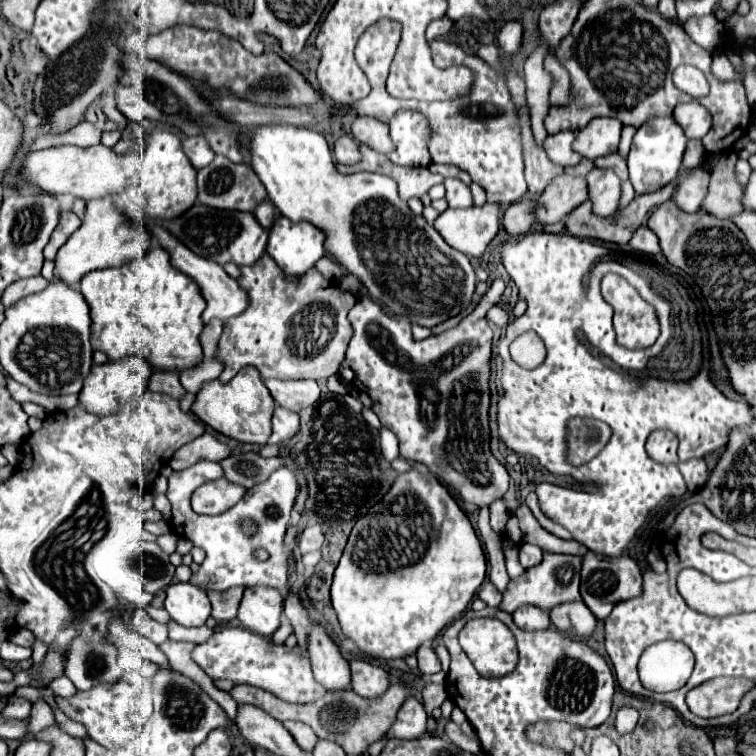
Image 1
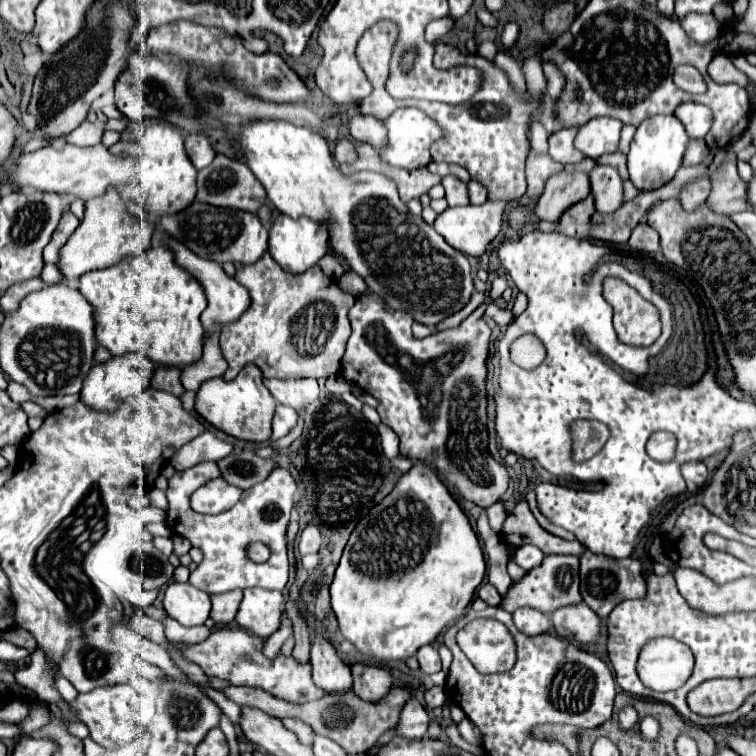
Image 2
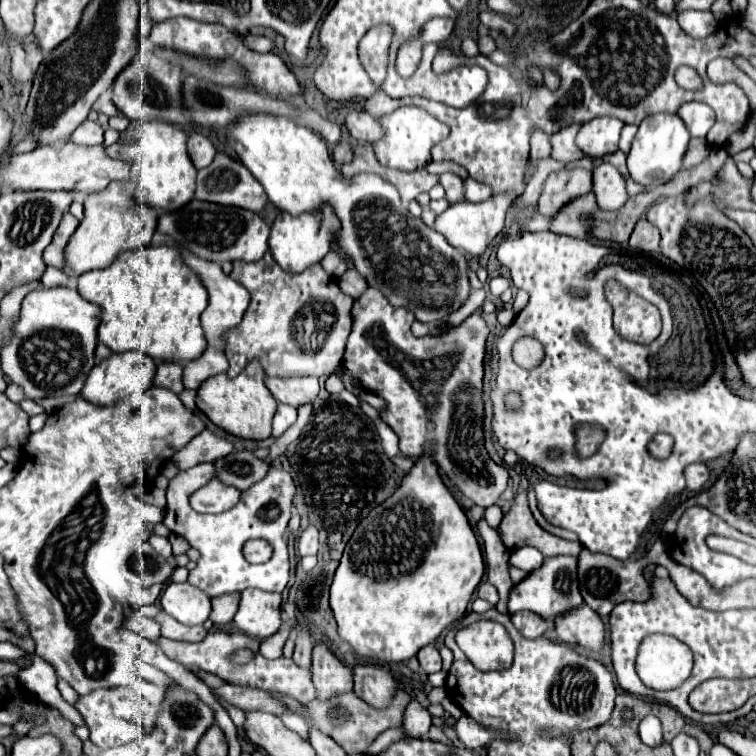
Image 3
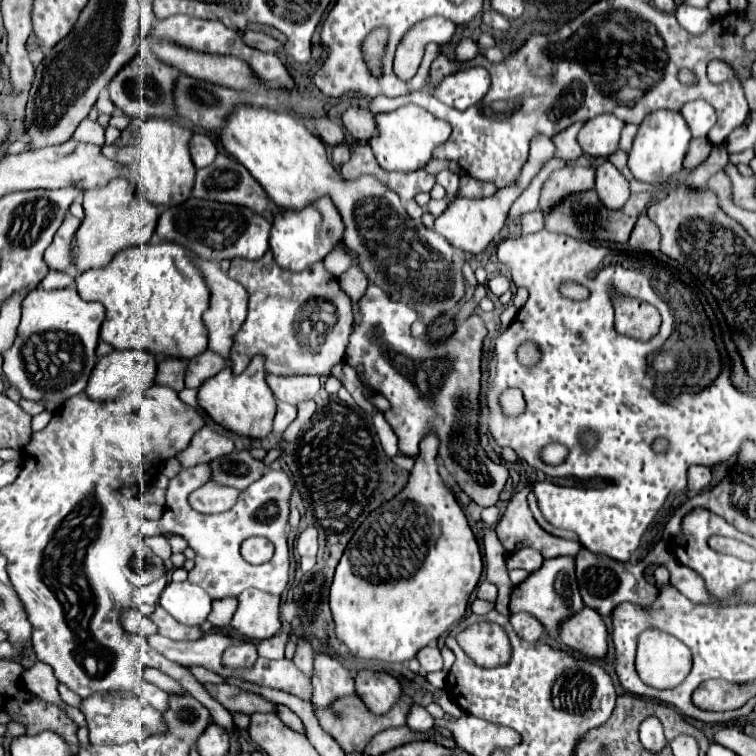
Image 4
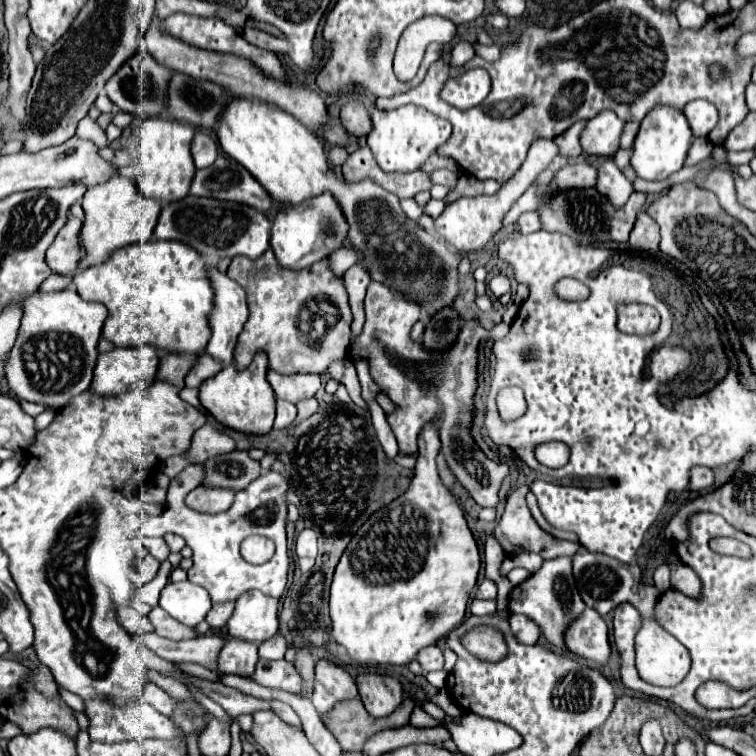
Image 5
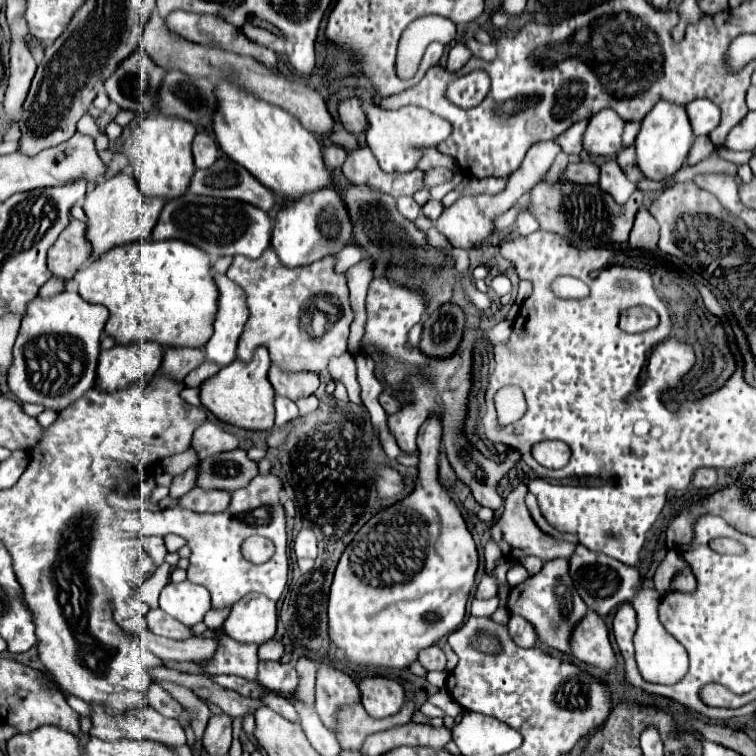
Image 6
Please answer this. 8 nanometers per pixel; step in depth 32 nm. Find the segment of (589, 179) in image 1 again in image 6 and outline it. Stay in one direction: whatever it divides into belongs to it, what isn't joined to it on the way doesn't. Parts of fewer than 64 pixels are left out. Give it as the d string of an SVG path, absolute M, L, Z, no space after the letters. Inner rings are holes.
M606 160L600 166L600 190L608 192L616 204L624 204L632 192L636 192L636 184L630 182L624 172L620 172L620 166L614 160Z

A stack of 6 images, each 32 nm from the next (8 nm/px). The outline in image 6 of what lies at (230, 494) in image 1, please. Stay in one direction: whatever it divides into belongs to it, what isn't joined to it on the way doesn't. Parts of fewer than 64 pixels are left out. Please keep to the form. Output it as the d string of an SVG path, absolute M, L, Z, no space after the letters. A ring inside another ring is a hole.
M192 488L188 494L180 498L180 506L194 510L194 512L222 512L228 508L232 494L226 490L202 490Z

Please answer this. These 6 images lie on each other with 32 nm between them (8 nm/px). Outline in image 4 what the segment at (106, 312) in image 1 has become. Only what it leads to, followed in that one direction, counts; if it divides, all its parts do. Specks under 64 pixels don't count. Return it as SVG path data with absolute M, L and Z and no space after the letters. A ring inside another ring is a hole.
M146 244L128 248L116 254L116 258L104 268L92 268L76 276L78 294L88 302L100 302L106 308L104 322L100 326L100 340L110 344L114 350L146 350L154 356L162 354L168 358L192 360L206 350L206 328L202 324L202 312L208 310L210 290L200 274L200 270L192 264L192 252L180 248L178 244Z

